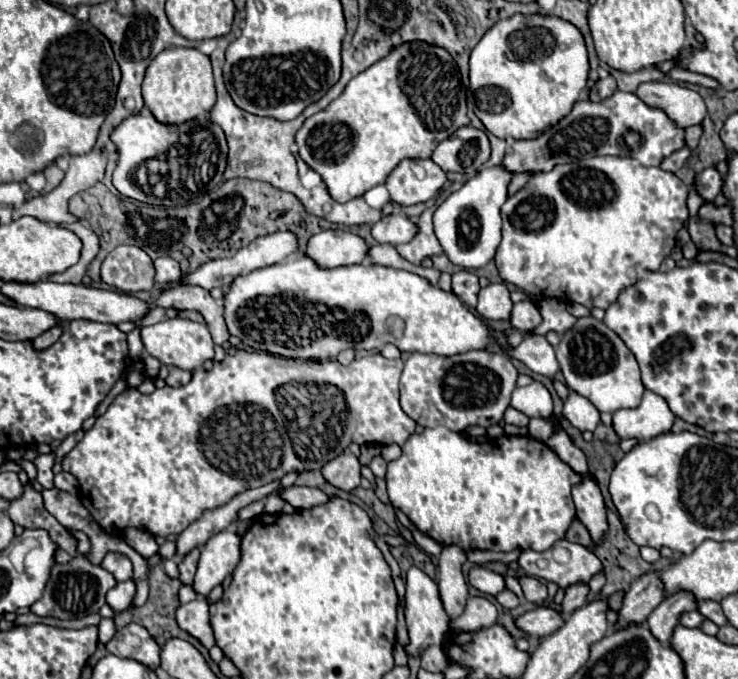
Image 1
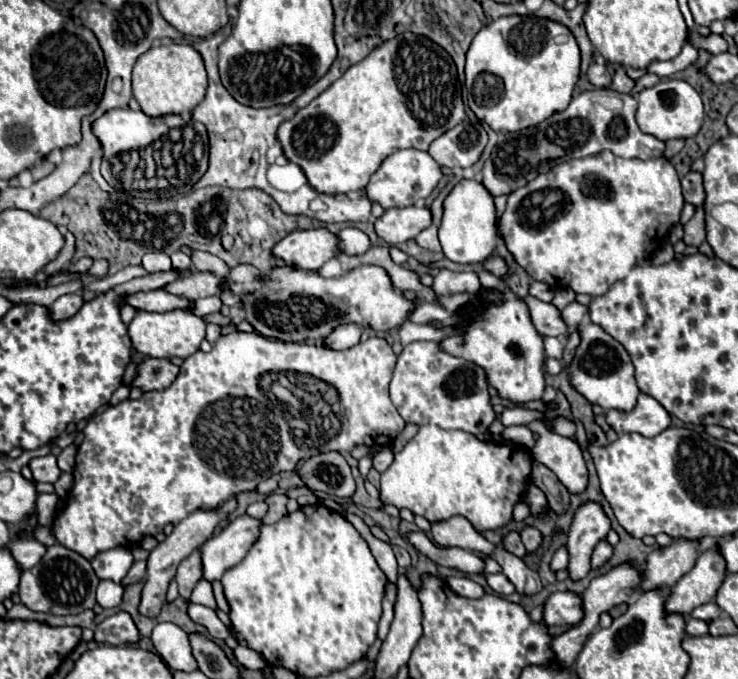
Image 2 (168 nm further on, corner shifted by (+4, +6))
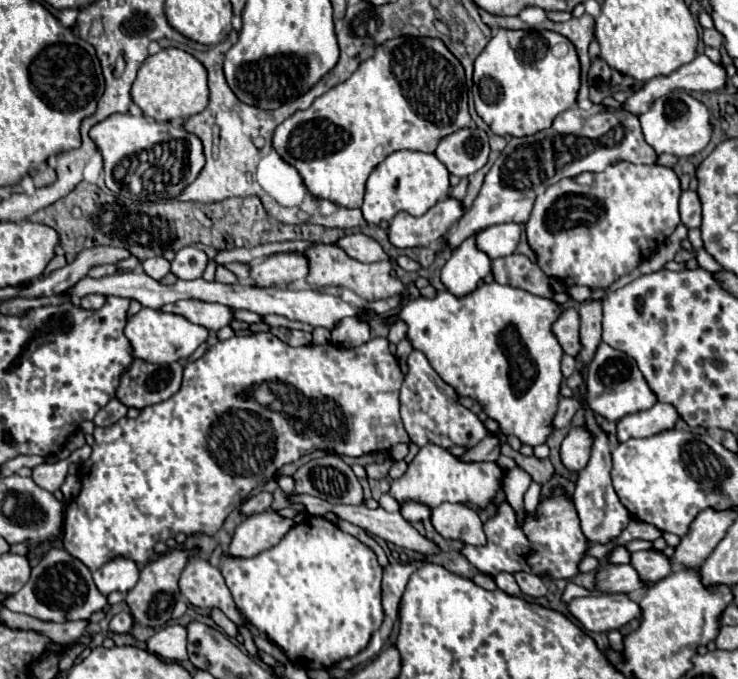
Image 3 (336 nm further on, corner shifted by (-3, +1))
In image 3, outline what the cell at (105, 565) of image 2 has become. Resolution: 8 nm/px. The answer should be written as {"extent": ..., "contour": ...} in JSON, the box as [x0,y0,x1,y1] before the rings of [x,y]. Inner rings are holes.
{"extent":[92,557,138,595],"contour":[[[116,557],[110,559],[104,567],[96,569],[92,573],[92,579],[102,595],[108,595],[112,591],[126,593],[138,583],[138,567],[130,559]]]}

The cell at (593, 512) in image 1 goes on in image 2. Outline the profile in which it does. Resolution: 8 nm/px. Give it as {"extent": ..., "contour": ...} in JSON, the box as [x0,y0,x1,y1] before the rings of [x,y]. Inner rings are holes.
{"extent":[527,420,589,494],"contour":[[[541,420],[529,422],[527,428],[539,434],[533,448],[535,460],[553,470],[569,494],[583,494],[589,484],[589,474],[579,444],[571,438],[553,434]]]}

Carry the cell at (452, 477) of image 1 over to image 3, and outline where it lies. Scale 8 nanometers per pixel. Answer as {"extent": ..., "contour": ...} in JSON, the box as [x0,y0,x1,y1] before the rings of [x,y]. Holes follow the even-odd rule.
{"extent":[390,445,502,509],"contour":[[[426,445],[418,451],[418,455],[414,457],[414,461],[408,465],[408,471],[400,477],[400,479],[394,479],[392,487],[390,487],[390,495],[402,503],[406,499],[418,499],[422,503],[426,503],[428,507],[438,507],[440,503],[448,501],[448,503],[464,503],[468,505],[470,509],[482,509],[482,507],[488,507],[496,495],[496,489],[502,485],[502,469],[496,465],[496,463],[462,463],[458,457],[450,455],[446,449],[438,447],[438,445]]]}

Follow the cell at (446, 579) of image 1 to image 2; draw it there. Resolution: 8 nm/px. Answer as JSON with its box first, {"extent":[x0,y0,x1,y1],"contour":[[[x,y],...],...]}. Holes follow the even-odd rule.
{"extent":[431,516,495,550],"contour":[[[453,516],[449,520],[431,524],[431,538],[441,548],[463,548],[463,550],[493,550],[495,548],[463,516]]]}

